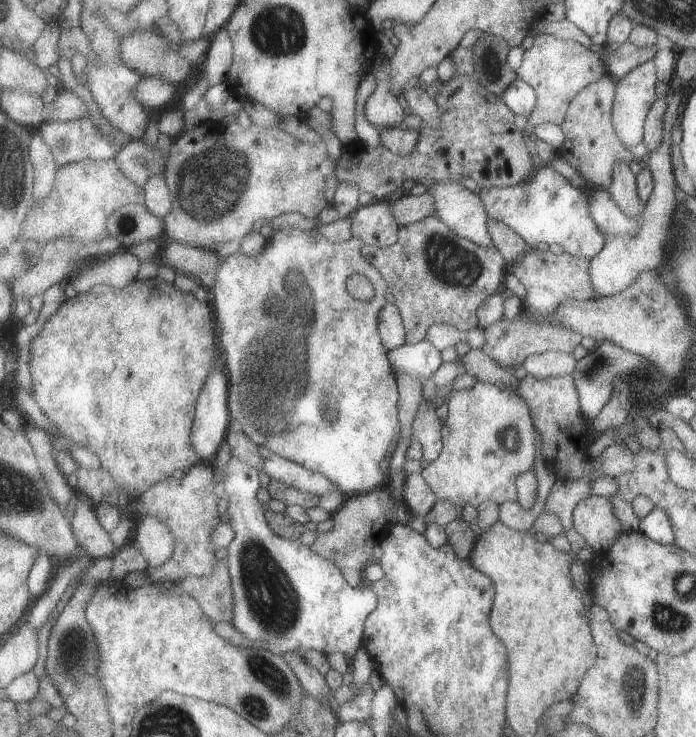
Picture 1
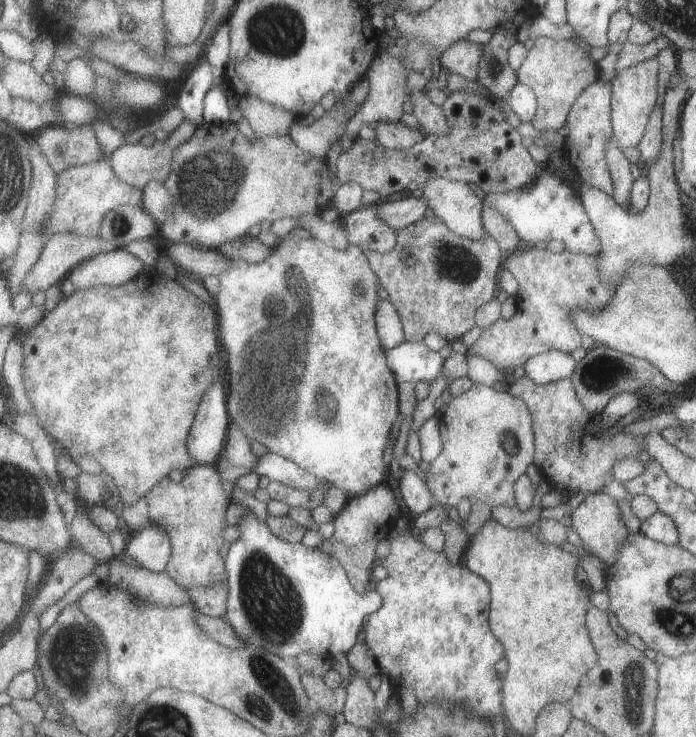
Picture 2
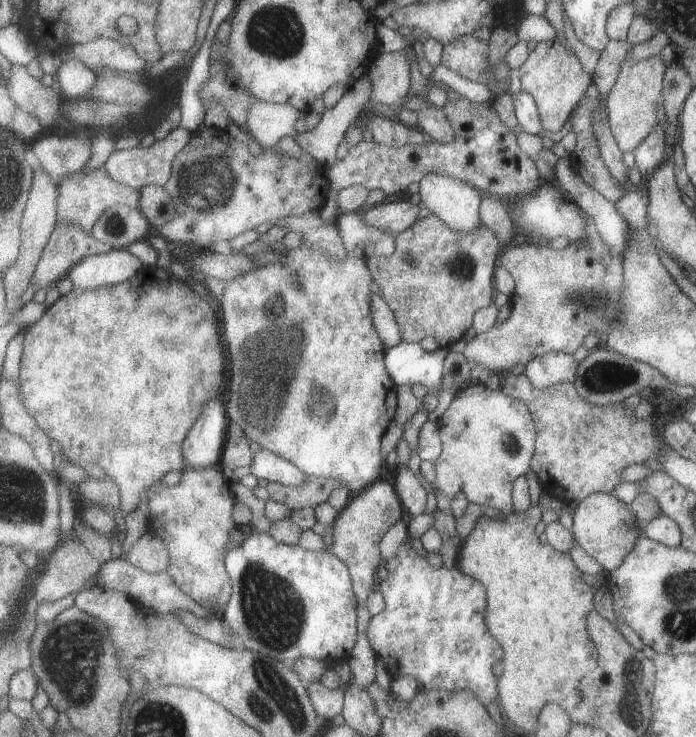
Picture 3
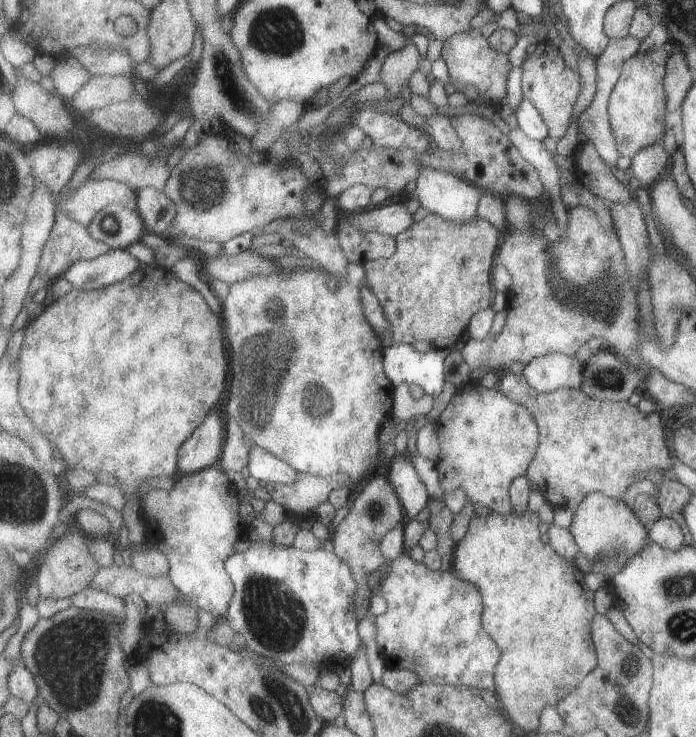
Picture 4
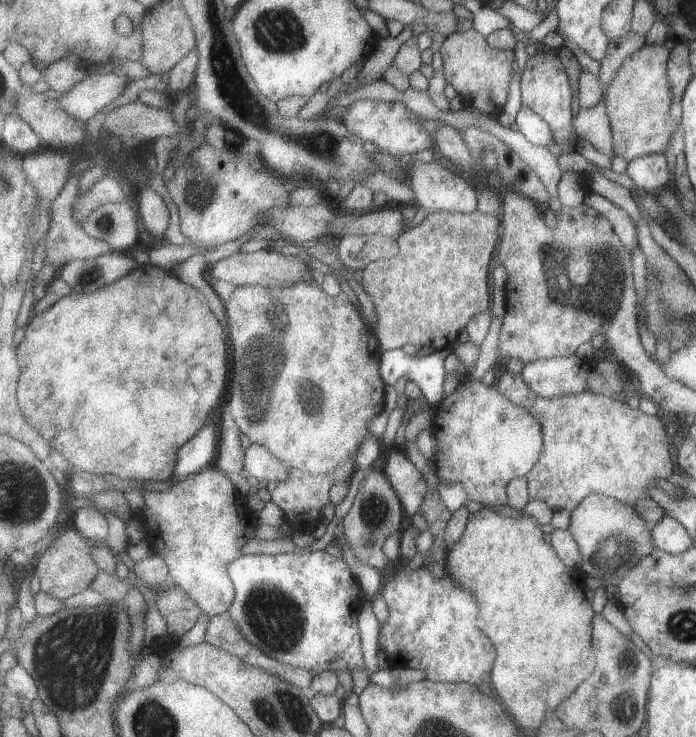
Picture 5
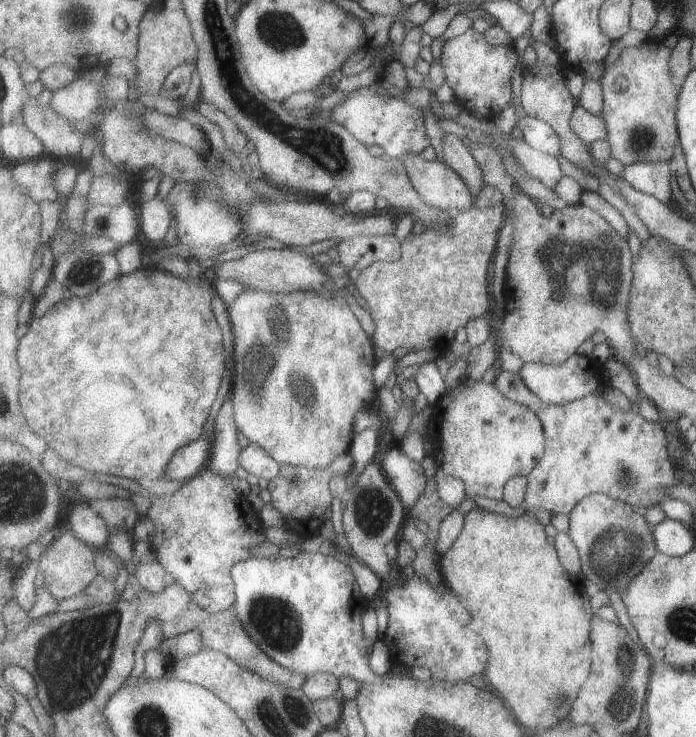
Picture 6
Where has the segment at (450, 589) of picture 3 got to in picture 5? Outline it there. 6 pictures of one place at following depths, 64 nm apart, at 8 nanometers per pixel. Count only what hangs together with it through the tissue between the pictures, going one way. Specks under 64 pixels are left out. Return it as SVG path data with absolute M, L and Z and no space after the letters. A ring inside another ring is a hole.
M403 562L391 582L383 588L383 600L387 600L391 614L385 624L381 624L381 648L387 652L389 668L397 670L423 670L427 680L437 684L491 684L491 662L495 658L495 650L491 642L477 630L477 606L469 592L461 590L451 576L437 578L431 568L411 570L407 562Z

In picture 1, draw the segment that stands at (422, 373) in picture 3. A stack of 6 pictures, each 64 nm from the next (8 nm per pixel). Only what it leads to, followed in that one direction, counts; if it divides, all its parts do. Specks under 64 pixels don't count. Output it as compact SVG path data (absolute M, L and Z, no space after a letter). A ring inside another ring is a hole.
M425 340L421 344L405 344L397 350L391 350L389 356L391 356L393 370L397 374L401 370L405 370L407 374L411 374L413 378L419 378L419 380L433 378L433 374L443 366L441 352L429 340Z

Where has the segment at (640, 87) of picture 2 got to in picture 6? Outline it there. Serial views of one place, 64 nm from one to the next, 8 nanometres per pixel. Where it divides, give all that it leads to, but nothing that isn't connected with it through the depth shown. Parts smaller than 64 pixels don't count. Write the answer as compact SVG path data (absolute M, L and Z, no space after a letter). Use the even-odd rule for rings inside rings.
M649 38L635 48L625 48L619 58L605 68L601 76L603 88L603 124L611 150L611 160L625 166L635 162L669 162L673 150L679 142L675 128L675 104L679 94L679 84L669 74L671 50L663 46L661 40ZM617 78L627 80L625 92L615 92L613 84Z

